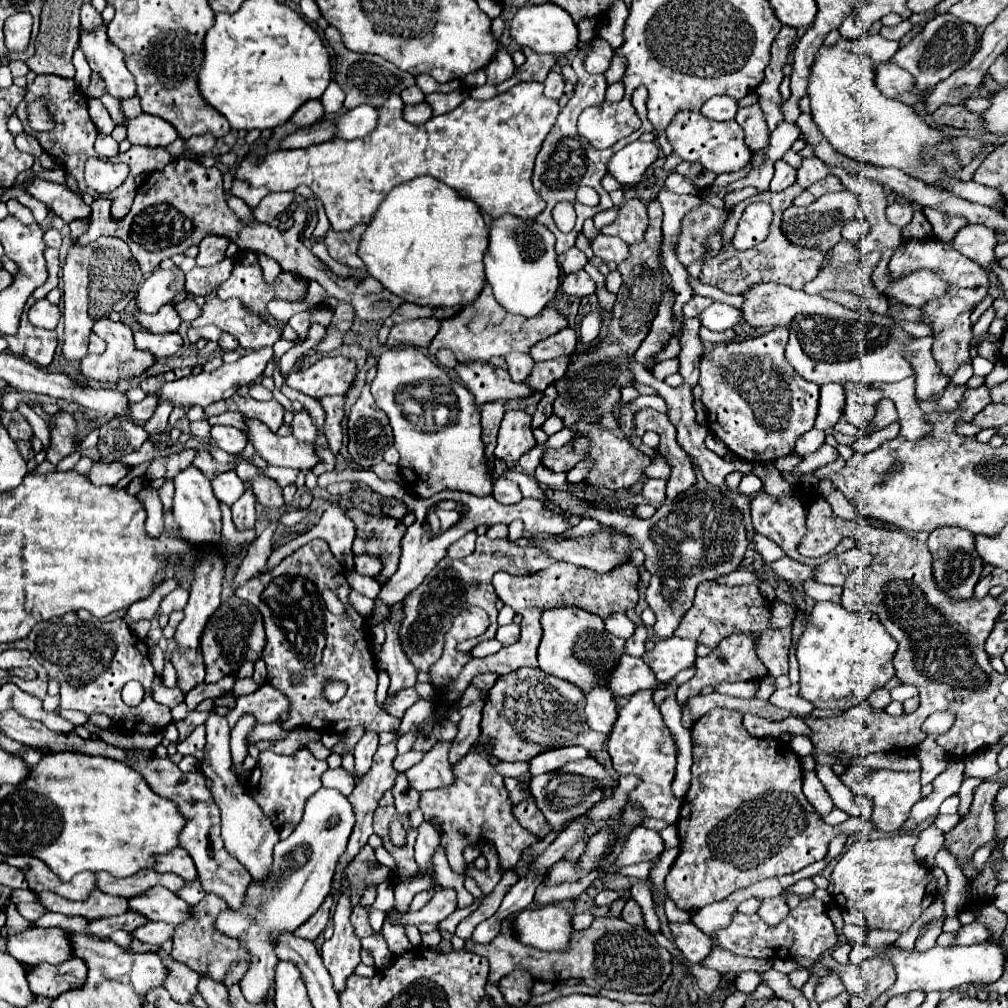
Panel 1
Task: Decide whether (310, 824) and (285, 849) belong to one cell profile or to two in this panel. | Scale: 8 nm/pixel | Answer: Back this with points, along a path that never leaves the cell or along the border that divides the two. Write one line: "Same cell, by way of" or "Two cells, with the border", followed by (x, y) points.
Same cell, by way of (297, 837)

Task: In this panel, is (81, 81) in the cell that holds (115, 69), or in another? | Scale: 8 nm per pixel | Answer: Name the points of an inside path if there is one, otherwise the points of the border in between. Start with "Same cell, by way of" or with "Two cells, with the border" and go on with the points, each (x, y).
Two cells, with the border (79, 49), (81, 49), (81, 51), (83, 52), (84, 58), (88, 61), (88, 66), (90, 66), (90, 70), (92, 70), (94, 74)

